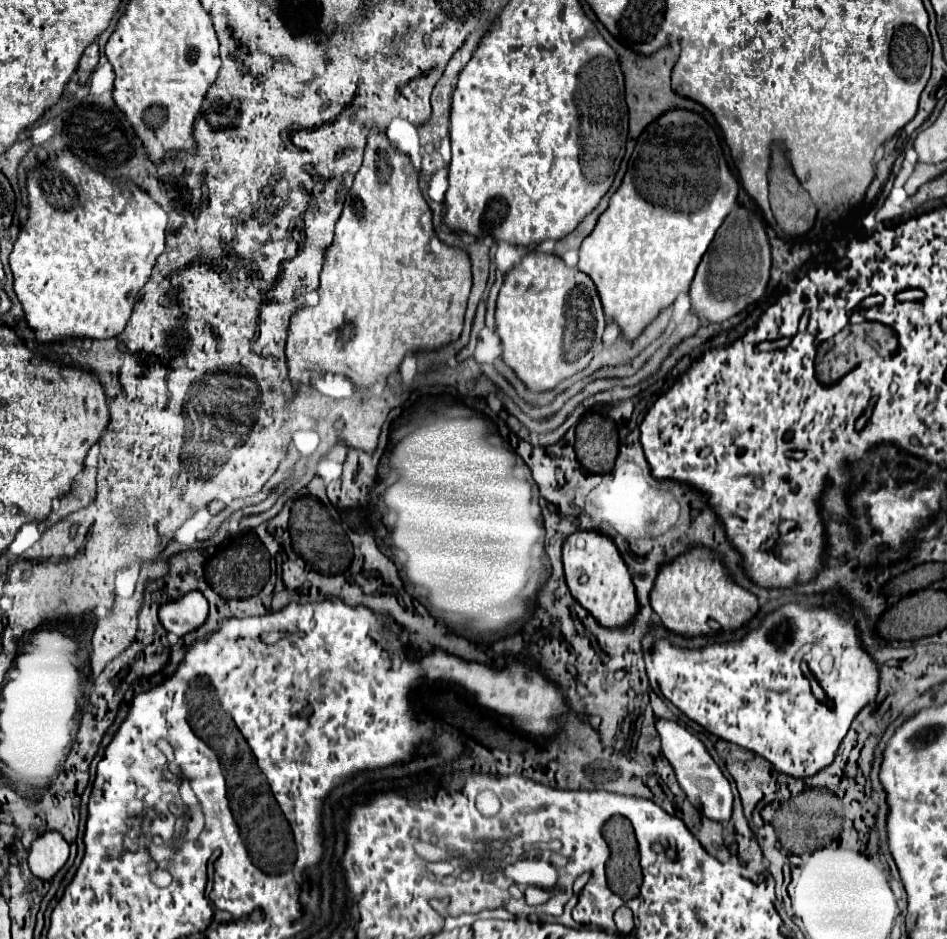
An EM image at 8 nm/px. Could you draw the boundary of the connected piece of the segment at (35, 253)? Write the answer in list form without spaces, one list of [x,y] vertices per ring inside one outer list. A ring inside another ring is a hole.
[[[68,152],[58,154],[54,158],[54,162],[44,162],[44,164],[38,164],[38,166],[40,166],[40,174],[38,174],[38,168],[32,170],[32,174],[28,174],[28,194],[30,194],[28,222],[20,228],[20,236],[14,242],[14,250],[10,254],[10,270],[14,274],[14,290],[16,290],[18,300],[22,302],[26,322],[34,330],[36,340],[40,344],[66,342],[70,338],[92,338],[92,340],[116,338],[126,328],[130,314],[132,314],[132,308],[134,308],[136,294],[150,280],[156,258],[164,252],[164,232],[166,232],[166,224],[168,224],[168,214],[144,190],[138,190],[138,186],[134,186],[132,182],[130,184],[128,182],[118,184],[118,182],[90,170],[88,166],[82,166],[82,162],[78,162]]]

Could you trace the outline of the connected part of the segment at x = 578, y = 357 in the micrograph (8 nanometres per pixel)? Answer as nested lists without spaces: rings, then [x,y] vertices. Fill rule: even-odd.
[[[530,252],[504,278],[496,306],[496,332],[502,342],[502,360],[530,392],[554,390],[562,380],[582,372],[590,364],[594,352],[600,350],[604,326],[606,320],[594,282],[578,268],[568,268],[554,254]]]

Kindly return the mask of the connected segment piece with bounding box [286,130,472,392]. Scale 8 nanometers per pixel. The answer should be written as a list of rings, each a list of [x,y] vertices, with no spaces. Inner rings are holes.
[[[372,130],[368,136],[368,144],[364,150],[364,162],[360,166],[360,170],[356,172],[354,178],[354,186],[352,190],[346,194],[346,202],[344,202],[344,210],[342,216],[336,222],[336,232],[334,232],[334,242],[332,246],[326,250],[324,256],[324,268],[322,268],[322,276],[320,276],[320,302],[314,308],[302,308],[292,316],[290,322],[290,334],[288,334],[288,344],[286,344],[286,358],[288,358],[288,370],[290,370],[290,382],[294,386],[294,390],[298,390],[300,384],[310,382],[312,374],[342,374],[346,376],[360,392],[368,392],[380,378],[388,378],[390,374],[398,372],[398,366],[402,364],[404,356],[408,352],[426,352],[426,350],[436,350],[442,348],[450,342],[456,342],[460,338],[462,332],[462,324],[464,324],[464,312],[466,312],[466,302],[468,302],[468,294],[470,294],[470,286],[472,286],[472,272],[470,272],[470,260],[468,254],[464,250],[454,250],[452,246],[442,244],[432,228],[432,210],[426,204],[422,192],[420,192],[420,182],[418,182],[418,174],[410,162],[408,156],[398,154],[390,144],[386,134],[382,134],[380,130]]]

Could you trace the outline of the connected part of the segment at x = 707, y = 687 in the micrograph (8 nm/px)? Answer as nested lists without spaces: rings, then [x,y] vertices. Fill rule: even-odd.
[[[796,602],[768,614],[760,628],[740,642],[712,644],[702,650],[682,650],[662,640],[654,646],[652,668],[656,670],[662,694],[690,720],[722,740],[752,750],[766,758],[776,772],[794,778],[814,776],[834,762],[836,750],[852,720],[878,692],[878,668],[856,638],[856,622],[836,608],[806,608]],[[802,664],[808,664],[818,684],[826,690],[830,706],[812,694]]]

